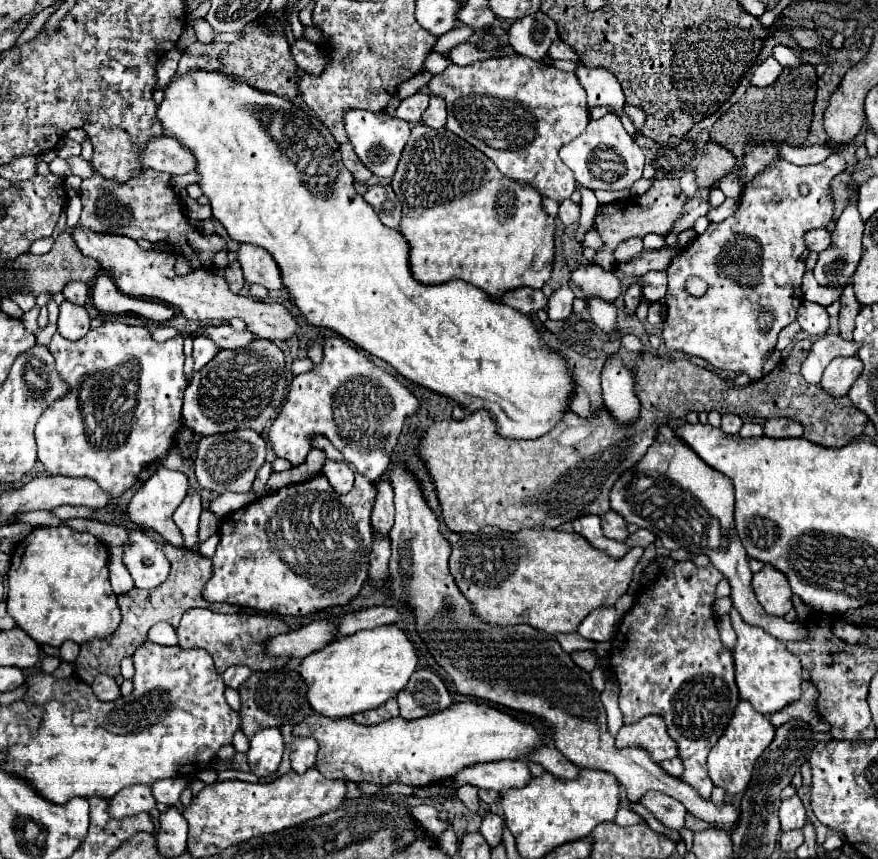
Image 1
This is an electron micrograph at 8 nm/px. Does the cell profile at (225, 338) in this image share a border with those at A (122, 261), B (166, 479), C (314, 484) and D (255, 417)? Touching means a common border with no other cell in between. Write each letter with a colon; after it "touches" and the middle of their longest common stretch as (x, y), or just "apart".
A: touches (218, 323)
B: apart
C: apart
D: touches (238, 347)

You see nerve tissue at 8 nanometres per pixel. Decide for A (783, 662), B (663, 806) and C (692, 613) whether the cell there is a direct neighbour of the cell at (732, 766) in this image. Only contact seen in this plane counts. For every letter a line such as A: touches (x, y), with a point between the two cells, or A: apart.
A: touches (754, 708)
B: apart
C: touches (714, 745)

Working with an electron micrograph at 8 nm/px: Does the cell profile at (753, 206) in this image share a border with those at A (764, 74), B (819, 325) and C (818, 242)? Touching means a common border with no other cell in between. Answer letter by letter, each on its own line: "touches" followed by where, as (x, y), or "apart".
A: apart
B: touches (797, 309)
C: touches (809, 231)

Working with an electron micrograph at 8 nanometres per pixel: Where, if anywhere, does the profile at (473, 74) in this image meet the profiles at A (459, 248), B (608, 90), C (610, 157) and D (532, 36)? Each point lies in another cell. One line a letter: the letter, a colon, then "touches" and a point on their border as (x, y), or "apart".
A: touches (493, 162)
B: touches (582, 89)
C: touches (564, 162)
D: touches (530, 57)

